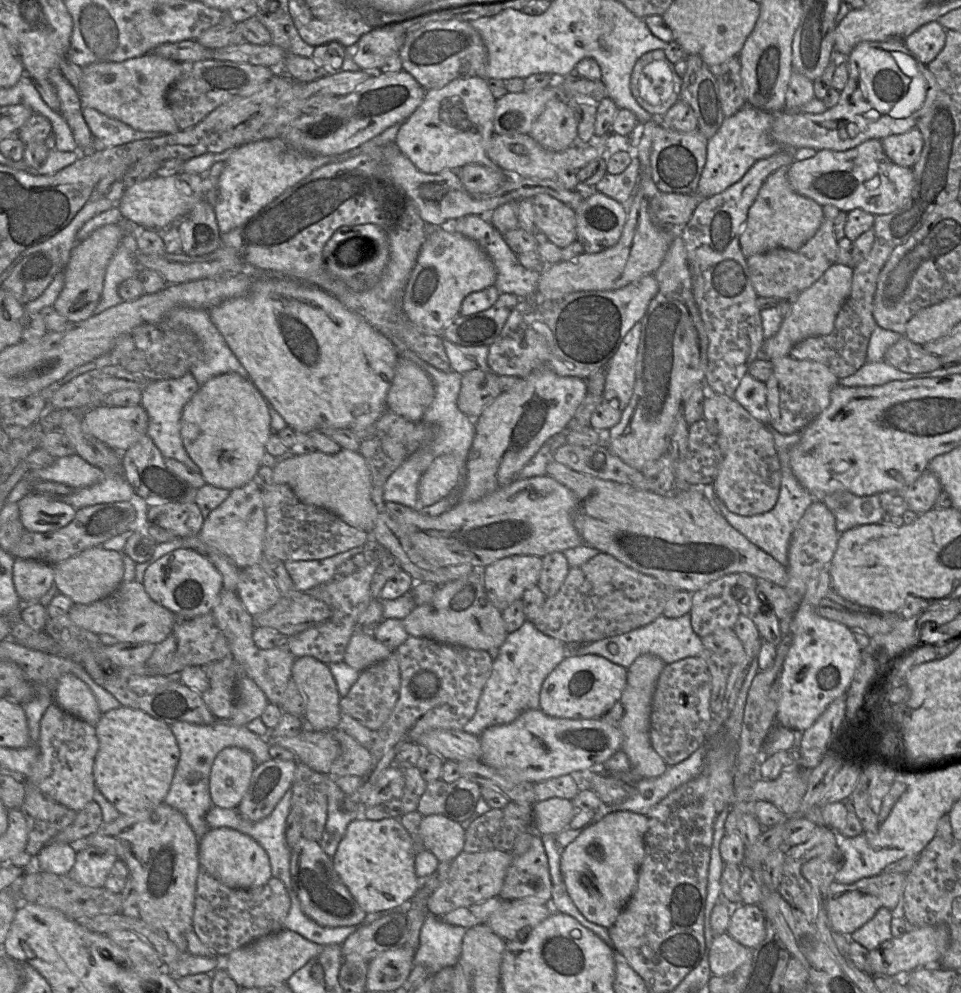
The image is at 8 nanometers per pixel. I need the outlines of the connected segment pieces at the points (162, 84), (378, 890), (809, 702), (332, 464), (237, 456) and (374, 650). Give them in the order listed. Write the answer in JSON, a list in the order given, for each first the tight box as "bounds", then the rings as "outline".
[{"bounds":[78,53,181,134],"outline":[[[153,53],[123,62],[100,62],[82,68],[78,93],[82,105],[120,120],[135,130],[174,134],[179,131],[166,101],[171,84],[181,74],[181,63]]]},{"bounds":[332,815,421,914],"outline":[[[361,815],[348,825],[332,860],[335,871],[361,909],[366,914],[371,914],[398,909],[406,905],[416,894],[421,886],[421,880],[415,872],[415,858],[416,850],[413,840],[399,818],[369,820]]]},{"bounds":[776,568,861,733],"outline":[[[828,568],[822,569],[809,580],[790,626],[793,642],[780,679],[776,723],[801,733],[814,724],[831,702],[846,693],[860,660],[861,648],[852,630],[816,612],[818,603],[826,598],[831,589],[832,579]]]},{"bounds":[273,449,376,537],"outline":[[[341,449],[336,454],[315,451],[307,455],[294,455],[276,464],[273,468],[273,483],[289,486],[301,502],[328,510],[371,537],[376,522],[371,499],[371,474],[358,451]]]},{"bounds":[180,373,274,490],"outline":[[[225,373],[215,376],[208,380],[206,383],[201,385],[197,392],[192,396],[190,401],[183,408],[181,419],[180,419],[180,435],[183,442],[183,446],[189,455],[189,457],[194,461],[194,463],[199,467],[200,474],[205,480],[206,484],[215,486],[217,488],[223,488],[227,490],[233,490],[235,488],[242,487],[249,481],[255,479],[258,470],[261,466],[261,459],[265,453],[265,445],[269,439],[269,436],[274,432],[271,428],[271,417],[270,417],[270,405],[258,389],[254,386],[249,378],[244,378],[237,373]]]},{"bounds":[344,629,392,672],"outline":[[[358,629],[347,645],[344,663],[362,672],[369,666],[386,659],[392,651],[374,637],[369,637]]]}]

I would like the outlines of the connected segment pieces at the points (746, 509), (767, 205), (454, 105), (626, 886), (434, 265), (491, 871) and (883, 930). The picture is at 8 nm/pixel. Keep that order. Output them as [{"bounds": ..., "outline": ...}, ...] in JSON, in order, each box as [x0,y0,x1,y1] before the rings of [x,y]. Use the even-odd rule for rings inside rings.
[{"bounds":[703,390,781,516],"outline":[[[705,390],[705,399],[703,405],[703,419],[708,422],[708,426],[710,431],[717,437],[717,442],[720,446],[720,449],[723,454],[723,461],[720,465],[718,474],[712,484],[714,488],[716,496],[726,505],[726,507],[733,513],[741,515],[741,516],[754,516],[758,514],[762,514],[771,510],[779,496],[780,487],[781,487],[781,467],[780,467],[780,459],[776,450],[776,446],[774,444],[774,438],[769,430],[768,426],[759,422],[754,417],[752,417],[748,411],[746,411],[738,402],[736,402],[733,398],[717,395],[715,393],[711,393],[706,397]]]},{"bounds":[740,168,824,258],"outline":[[[780,168],[767,177],[748,210],[740,249],[745,258],[775,248],[795,251],[815,235],[824,219],[822,206],[797,193],[788,180],[787,168]]]},{"bounds":[394,77,503,174],"outline":[[[468,77],[452,80],[441,88],[427,90],[415,112],[400,123],[394,143],[401,153],[420,171],[436,174],[444,169],[460,169],[467,164],[478,164],[495,172],[503,170],[488,156],[488,143],[493,135],[493,117],[496,99],[486,79]]]},{"bounds":[560,811,646,928],"outline":[[[629,811],[615,812],[587,828],[561,850],[560,869],[568,894],[576,908],[588,921],[605,928],[611,927],[632,897],[637,885],[639,867],[645,857],[646,832],[645,815]]]},{"bounds":[401,226,495,333],"outline":[[[428,226],[426,239],[401,294],[402,308],[409,319],[426,332],[441,333],[459,315],[462,301],[467,295],[494,286],[495,281],[495,266],[476,242],[461,233],[445,231],[441,226]]]},{"bounds":[428,851,512,917],"outline":[[[462,851],[452,862],[448,877],[428,899],[430,914],[441,917],[458,908],[497,897],[503,886],[512,854],[503,851],[467,853]]]},{"bounds":[849,907,895,951],"outline":[[[882,907],[866,924],[853,932],[849,939],[871,951],[891,939],[891,920],[895,912]]]}]

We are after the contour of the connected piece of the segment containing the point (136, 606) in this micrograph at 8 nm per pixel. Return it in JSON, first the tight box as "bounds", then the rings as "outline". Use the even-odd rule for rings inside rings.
{"bounds":[67,581,176,645],"outline":[[[122,581],[111,594],[90,604],[73,604],[67,614],[77,626],[97,635],[109,634],[119,642],[155,645],[172,633],[176,617],[173,612],[153,601],[143,583],[137,581]]]}

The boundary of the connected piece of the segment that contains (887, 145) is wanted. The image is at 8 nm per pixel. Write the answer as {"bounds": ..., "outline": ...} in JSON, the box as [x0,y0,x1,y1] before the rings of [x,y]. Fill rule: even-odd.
{"bounds":[880,127,923,168],"outline":[[[916,127],[903,134],[887,136],[880,141],[888,158],[902,167],[912,168],[923,148],[922,134]]]}

